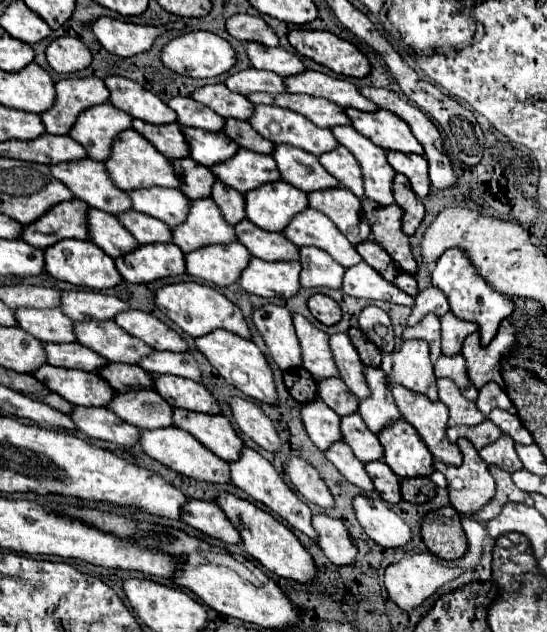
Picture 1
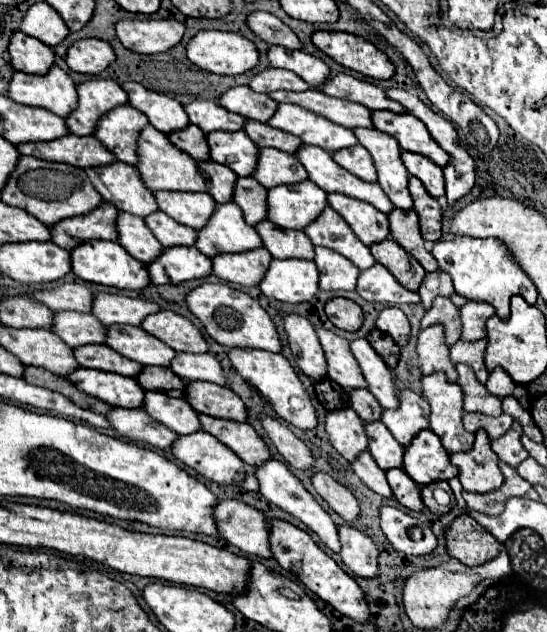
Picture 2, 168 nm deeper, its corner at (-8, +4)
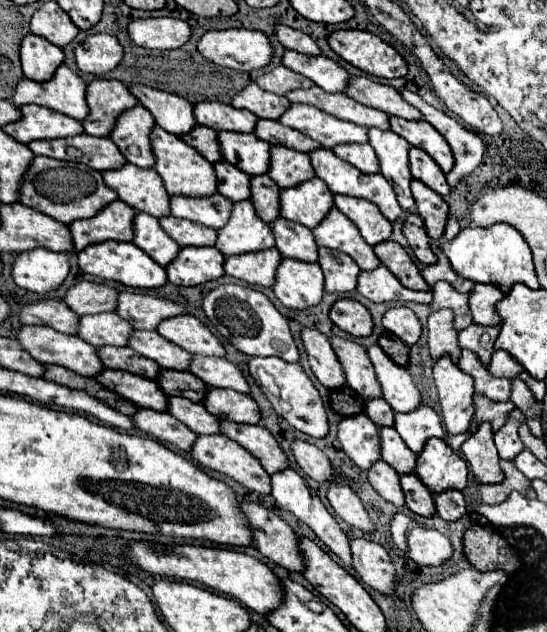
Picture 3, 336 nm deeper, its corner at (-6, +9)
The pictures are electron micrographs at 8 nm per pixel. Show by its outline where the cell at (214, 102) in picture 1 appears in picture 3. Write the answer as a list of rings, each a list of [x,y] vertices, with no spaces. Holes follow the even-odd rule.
[[[250,83],[232,99],[232,107],[248,109],[260,119],[278,119],[290,107],[290,101],[282,95],[260,89],[256,83]]]

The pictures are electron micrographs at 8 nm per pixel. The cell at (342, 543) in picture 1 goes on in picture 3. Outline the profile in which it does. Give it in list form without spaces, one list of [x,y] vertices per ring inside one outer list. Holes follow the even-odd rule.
[[[352,537],[352,567],[358,571],[360,579],[380,593],[394,591],[394,565],[388,559],[388,551],[374,541]]]

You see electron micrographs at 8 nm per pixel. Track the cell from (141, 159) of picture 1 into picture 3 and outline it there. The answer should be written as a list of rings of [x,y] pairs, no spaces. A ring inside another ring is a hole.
[[[154,127],[150,133],[150,145],[156,159],[156,173],[162,177],[168,195],[188,195],[188,197],[208,197],[216,193],[216,175],[212,163],[200,157],[196,149],[186,145],[178,135],[170,135],[162,127]]]

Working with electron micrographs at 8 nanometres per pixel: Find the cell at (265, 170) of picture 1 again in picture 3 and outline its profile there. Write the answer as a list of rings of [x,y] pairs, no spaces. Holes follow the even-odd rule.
[[[270,147],[270,167],[268,177],[280,187],[294,187],[302,181],[314,177],[314,169],[310,165],[310,157],[306,153],[288,149],[288,147]]]

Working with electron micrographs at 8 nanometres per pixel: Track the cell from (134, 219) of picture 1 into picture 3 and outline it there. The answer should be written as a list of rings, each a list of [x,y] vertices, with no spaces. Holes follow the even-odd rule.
[[[172,215],[162,217],[162,219],[158,219],[158,221],[160,221],[162,229],[164,229],[180,247],[186,247],[186,245],[204,247],[204,245],[214,245],[214,241],[216,241],[216,231],[210,229],[210,227],[204,227],[204,225],[186,221],[186,219],[176,219],[176,217],[172,217]]]

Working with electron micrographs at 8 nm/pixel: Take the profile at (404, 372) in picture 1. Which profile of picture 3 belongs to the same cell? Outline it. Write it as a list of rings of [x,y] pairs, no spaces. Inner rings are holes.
[[[450,309],[436,311],[428,317],[428,349],[434,361],[438,361],[442,355],[450,355],[452,361],[456,363],[460,357],[458,333],[452,325],[452,319],[454,317]]]

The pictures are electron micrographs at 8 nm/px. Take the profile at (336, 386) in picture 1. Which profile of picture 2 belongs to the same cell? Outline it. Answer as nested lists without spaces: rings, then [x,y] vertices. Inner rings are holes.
[[[350,390],[350,406],[364,422],[376,422],[382,416],[382,406],[370,394],[370,390]]]

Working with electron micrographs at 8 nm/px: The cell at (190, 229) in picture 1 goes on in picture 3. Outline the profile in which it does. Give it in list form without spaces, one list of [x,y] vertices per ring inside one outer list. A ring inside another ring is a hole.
[[[238,201],[232,205],[228,223],[218,229],[214,247],[224,255],[264,251],[274,247],[274,235],[270,225],[256,215],[250,201]]]

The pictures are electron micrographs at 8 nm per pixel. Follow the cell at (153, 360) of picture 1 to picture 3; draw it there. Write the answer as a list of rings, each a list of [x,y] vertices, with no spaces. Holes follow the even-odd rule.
[[[194,355],[190,361],[188,371],[202,379],[208,387],[222,387],[222,389],[234,389],[240,393],[248,393],[248,383],[242,377],[240,369],[226,361],[224,357],[206,357],[206,355]]]

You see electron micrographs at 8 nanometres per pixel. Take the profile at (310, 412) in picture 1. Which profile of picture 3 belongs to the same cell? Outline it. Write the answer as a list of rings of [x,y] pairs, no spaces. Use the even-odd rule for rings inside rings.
[[[366,413],[354,417],[342,417],[338,423],[338,441],[344,453],[360,467],[370,469],[380,459],[380,435]]]

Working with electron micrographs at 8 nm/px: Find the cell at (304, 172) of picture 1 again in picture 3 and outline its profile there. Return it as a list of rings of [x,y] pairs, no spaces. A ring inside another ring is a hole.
[[[324,147],[314,149],[314,151],[310,151],[308,155],[310,155],[310,161],[312,161],[312,167],[314,167],[316,177],[320,177],[320,179],[328,185],[328,189],[330,189],[332,193],[342,193],[342,195],[362,197],[362,199],[366,199],[366,201],[372,201],[374,205],[378,205],[378,209],[384,213],[384,217],[386,217],[388,221],[396,221],[396,219],[400,217],[402,209],[400,209],[398,201],[396,201],[394,189],[392,189],[392,185],[390,185],[380,173],[376,173],[376,175],[366,175],[366,173],[358,171],[356,167],[352,167],[350,163],[342,161],[340,157],[336,157],[332,151],[324,149]]]

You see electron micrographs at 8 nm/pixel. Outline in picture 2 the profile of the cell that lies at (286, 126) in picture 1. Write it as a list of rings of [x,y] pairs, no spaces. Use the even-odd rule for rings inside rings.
[[[278,104],[276,114],[268,120],[270,126],[298,136],[304,144],[336,152],[356,146],[358,140],[350,128],[334,124],[324,116],[308,112],[296,104]]]

